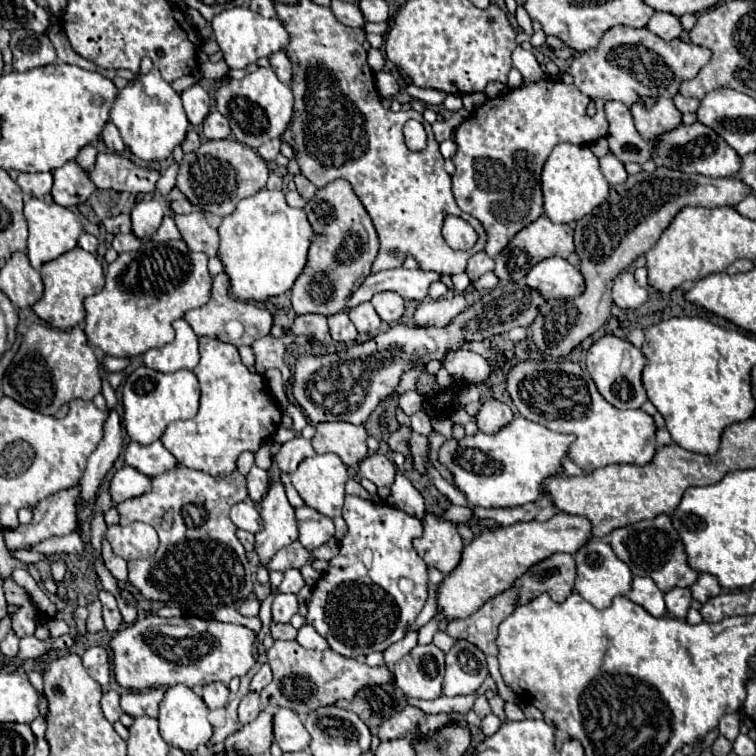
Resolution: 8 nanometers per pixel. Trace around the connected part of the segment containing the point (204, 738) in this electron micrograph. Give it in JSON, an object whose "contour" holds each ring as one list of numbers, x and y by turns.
{"contour":[[173,685,165,689,165,697,159,703,159,733,165,739,167,745,171,747,179,747,185,753,195,753,195,749,203,743,207,743,211,739,213,727,207,721,207,705,203,703,203,699,191,691,189,687,183,685]]}

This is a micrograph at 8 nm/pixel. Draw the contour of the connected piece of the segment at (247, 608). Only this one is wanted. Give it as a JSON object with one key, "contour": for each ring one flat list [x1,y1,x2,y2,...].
{"contour":[[245,599,245,601,237,607,237,611,239,611,243,617,253,617,253,615,259,615,259,607,261,607,261,603,259,603,257,599]]}

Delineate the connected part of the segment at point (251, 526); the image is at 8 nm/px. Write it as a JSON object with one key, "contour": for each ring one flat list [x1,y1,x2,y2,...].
{"contour":[[249,499,247,501,241,501,241,503,235,503,231,507,231,521,239,529,245,529,249,533,255,533,255,531,263,529,263,523,259,519,259,511,255,509,255,505]]}

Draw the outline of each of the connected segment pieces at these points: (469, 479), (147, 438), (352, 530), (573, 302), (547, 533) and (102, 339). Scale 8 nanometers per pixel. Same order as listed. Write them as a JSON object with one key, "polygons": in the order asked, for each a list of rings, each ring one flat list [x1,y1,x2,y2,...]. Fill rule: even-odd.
{"polygons":[[[521,415,497,433,477,431,475,435,465,435,463,439,447,439,439,449,439,463,445,465,453,477,453,485,467,497,471,507,517,507,535,501,543,495,541,483,545,477,563,473,561,459,567,455,567,447,575,441,573,435,555,433,539,423,531,423]],[[145,365,137,367,123,385,123,425,131,441,149,445,161,439,169,423,179,419,191,419,199,409,199,383,191,371,159,373]],[[347,495,345,497,345,507,343,507,343,519,347,523,347,535,339,541,339,553,329,561,327,573,313,587,313,597,311,597,309,605,307,605,307,609,309,609,307,623,313,625,315,631,321,637,327,639,327,643,331,645,331,649,335,653,339,653,343,657,355,657,357,659,357,657,365,657,365,655,369,655,373,651,385,651,389,645,393,645,395,641,399,641,399,639,405,637,405,633,409,631,409,625,415,621,415,617,421,613,423,605,427,603,427,589,429,589,429,585,427,585,427,565,423,563,423,559,419,559,419,555,415,553,415,549,411,547,411,539,419,537,423,533,423,525,421,525,421,521,417,517,411,517,405,511,395,509,395,507,391,507,387,503,375,503,375,501,369,501,369,499]],[[657,167,653,173,641,171,629,175,625,183,613,185,609,197,591,213,577,221,575,253,579,255,579,271,583,271,585,291,575,299,549,299,531,325,531,337,541,353,565,357,585,337,593,335,611,315,611,283,639,255,647,253,667,229,671,219,687,205,691,207,725,207,739,203,751,189,737,179,707,179,705,175,683,175]],[[557,513,553,519,539,523,515,523,507,529,483,531,463,547,459,565,441,581,437,589,437,607,445,621,465,619,495,595,511,589,527,567,551,557,553,553,575,553,591,537,591,523,579,515]],[[143,241,137,251,119,253,105,271,105,287,97,295,83,301,85,305,85,335,93,347,99,347,111,357,137,357,153,347,163,347,175,339,171,323,181,319,189,309,197,309,211,297,211,275,207,271,207,255,193,253,183,241,151,243]]]}

